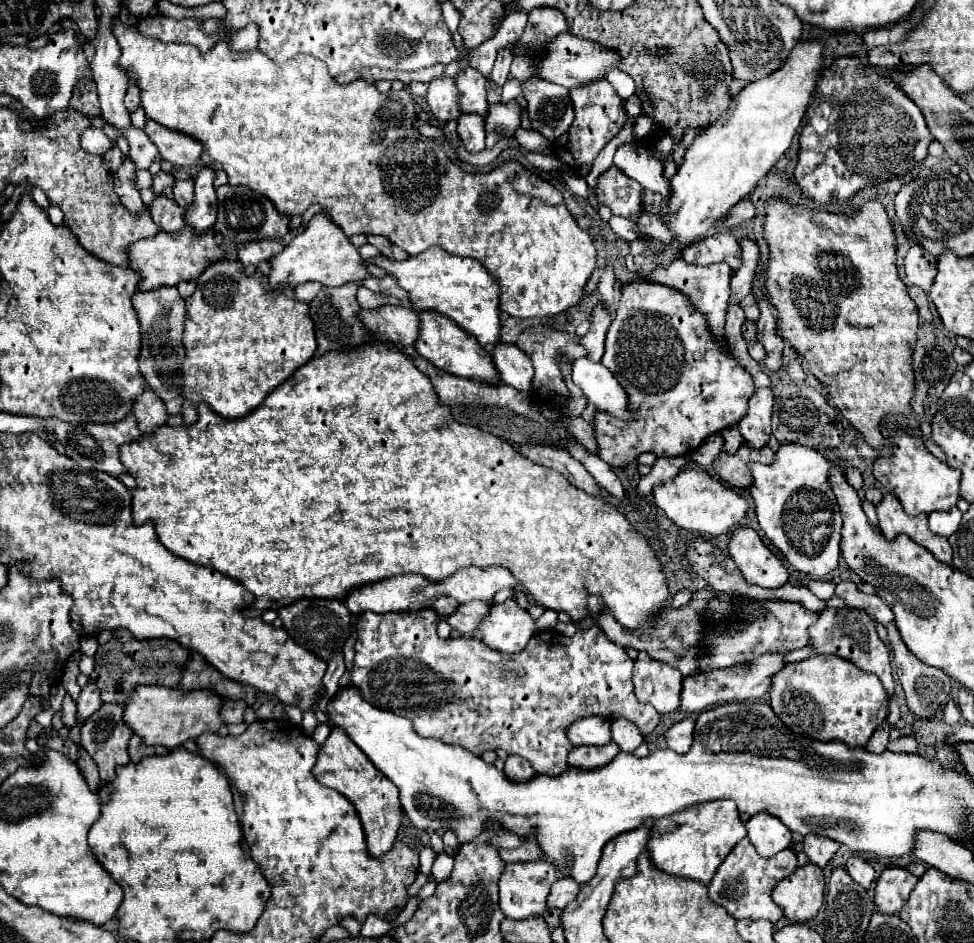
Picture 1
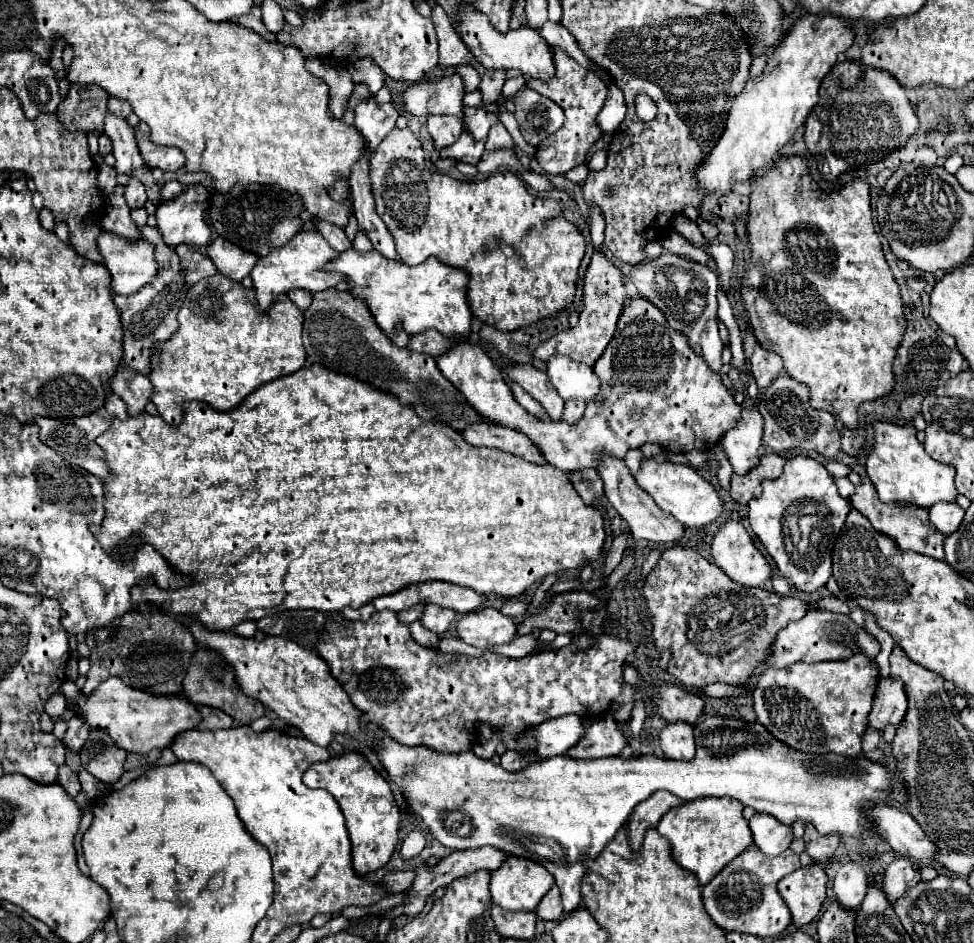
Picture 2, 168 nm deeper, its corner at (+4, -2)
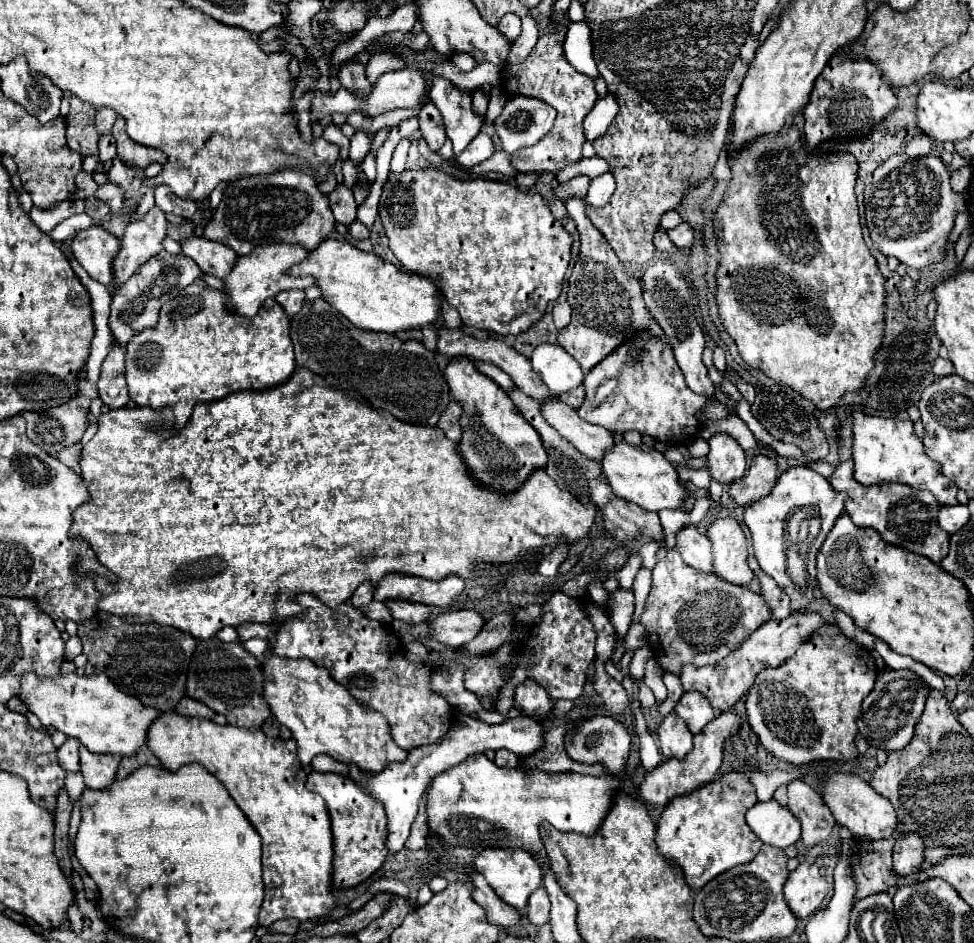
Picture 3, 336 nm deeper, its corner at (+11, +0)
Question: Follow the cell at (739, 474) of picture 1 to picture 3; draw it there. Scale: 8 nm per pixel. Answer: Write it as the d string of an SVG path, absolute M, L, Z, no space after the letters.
M761 453L749 461L747 473L739 481L729 485L729 495L735 503L747 505L771 493L775 483L777 483L777 461Z

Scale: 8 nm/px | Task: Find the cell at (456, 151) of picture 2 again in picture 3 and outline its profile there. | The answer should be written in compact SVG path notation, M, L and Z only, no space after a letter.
M477 133L477 137L467 145L467 149L457 155L457 161L463 165L463 167L473 167L485 159L489 159L493 155L495 147L493 147L493 141L487 133Z

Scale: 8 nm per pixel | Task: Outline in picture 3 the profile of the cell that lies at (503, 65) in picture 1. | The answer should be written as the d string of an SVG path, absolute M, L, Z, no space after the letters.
M483 89L473 91L473 109L475 109L477 115L485 115L487 103L489 103L489 97L487 97L487 93Z

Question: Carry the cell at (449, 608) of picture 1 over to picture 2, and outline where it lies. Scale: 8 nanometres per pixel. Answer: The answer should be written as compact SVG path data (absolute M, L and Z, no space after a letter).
M418 605L418 607L410 607L410 609L404 609L404 611L400 611L400 613L398 613L398 619L400 619L400 623L406 623L406 625L414 623L414 621L418 619L418 615L422 613L422 607L424 607L424 605Z

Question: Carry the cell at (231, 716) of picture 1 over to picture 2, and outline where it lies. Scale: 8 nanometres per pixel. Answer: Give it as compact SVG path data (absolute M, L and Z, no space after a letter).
M200 705L198 711L200 711L200 715L202 715L200 729L228 729L228 727L234 725L234 721L232 721L224 711L220 711L220 709Z

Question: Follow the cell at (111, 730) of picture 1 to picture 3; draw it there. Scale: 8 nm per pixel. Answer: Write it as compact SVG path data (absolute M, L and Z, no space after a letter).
M79 749L81 755L81 773L89 789L105 789L113 783L121 757L119 755L99 755L87 749Z

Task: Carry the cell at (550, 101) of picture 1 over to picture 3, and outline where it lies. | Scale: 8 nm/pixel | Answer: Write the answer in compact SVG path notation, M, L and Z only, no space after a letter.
M509 95L503 113L495 121L501 147L507 153L515 153L523 147L541 141L553 127L555 109L539 99Z

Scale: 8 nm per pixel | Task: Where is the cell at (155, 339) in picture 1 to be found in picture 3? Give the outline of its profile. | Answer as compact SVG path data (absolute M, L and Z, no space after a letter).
M161 251L159 255L151 257L147 263L143 263L135 275L131 275L115 293L111 295L111 317L109 327L115 337L115 341L125 347L127 341L149 327L155 327L159 321L159 309L161 301L165 303L169 299L167 289L183 289L191 285L201 275L201 269L185 255L169 255L167 251Z

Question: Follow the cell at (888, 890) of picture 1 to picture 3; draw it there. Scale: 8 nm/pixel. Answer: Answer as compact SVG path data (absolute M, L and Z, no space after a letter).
M907 833L895 843L893 869L899 877L913 875L923 865L923 843L915 833Z

